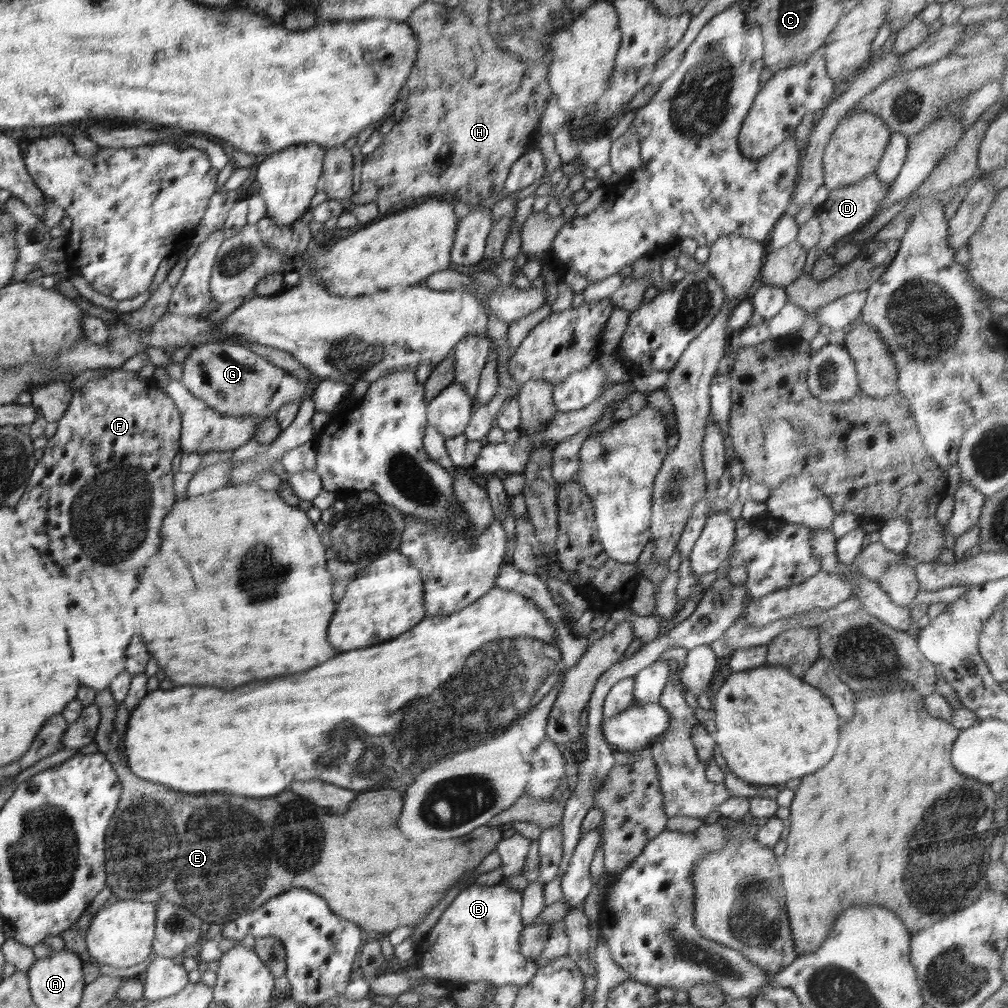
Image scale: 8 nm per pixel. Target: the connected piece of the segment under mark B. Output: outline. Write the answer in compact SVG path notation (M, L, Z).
M502 882L491 886L470 884L442 911L442 916L430 929L425 940L416 947L416 951L420 953L420 958L422 958L419 967L424 973L424 977L433 978L441 984L452 980L458 988L464 988L470 982L481 982L482 980L488 980L497 987L506 984L509 986L529 984L537 976L539 968L536 962L524 959L519 954L519 938L524 929L521 920L522 906L522 894L512 892Z

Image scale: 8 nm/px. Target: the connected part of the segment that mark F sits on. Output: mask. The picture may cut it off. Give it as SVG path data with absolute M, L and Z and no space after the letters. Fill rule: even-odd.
M114 368L110 372L100 377L99 379L93 378L92 380L86 382L86 384L75 390L72 394L72 400L70 400L70 406L66 408L65 415L58 420L57 431L50 439L48 439L48 444L44 447L44 453L42 458L38 461L38 464L33 469L32 478L29 480L29 489L31 491L34 486L40 484L42 486L42 492L45 488L57 489L57 485L61 486L61 490L54 492L57 494L52 501L50 501L47 506L47 518L46 522L48 523L50 529L59 529L62 533L62 540L66 543L63 553L64 558L68 561L68 564L65 567L62 567L64 571L60 573L62 577L66 577L66 580L72 579L72 581L79 580L80 584L77 587L71 586L70 588L78 593L76 598L75 609L82 613L84 612L88 616L98 615L99 611L104 611L108 609L107 607L114 608L115 606L120 606L124 609L127 606L134 609L134 604L130 600L132 596L132 590L136 588L136 574L138 570L142 570L142 562L148 562L148 558L158 550L158 544L160 544L160 536L158 536L158 530L160 530L160 522L162 518L168 515L172 510L172 505L175 504L177 499L174 495L173 490L173 477L175 473L176 464L179 459L180 453L180 438L181 438L181 424L182 417L180 417L180 410L176 407L174 400L164 394L164 392L156 385L153 379L147 380L138 380L136 378L136 372L125 371L121 368Z

